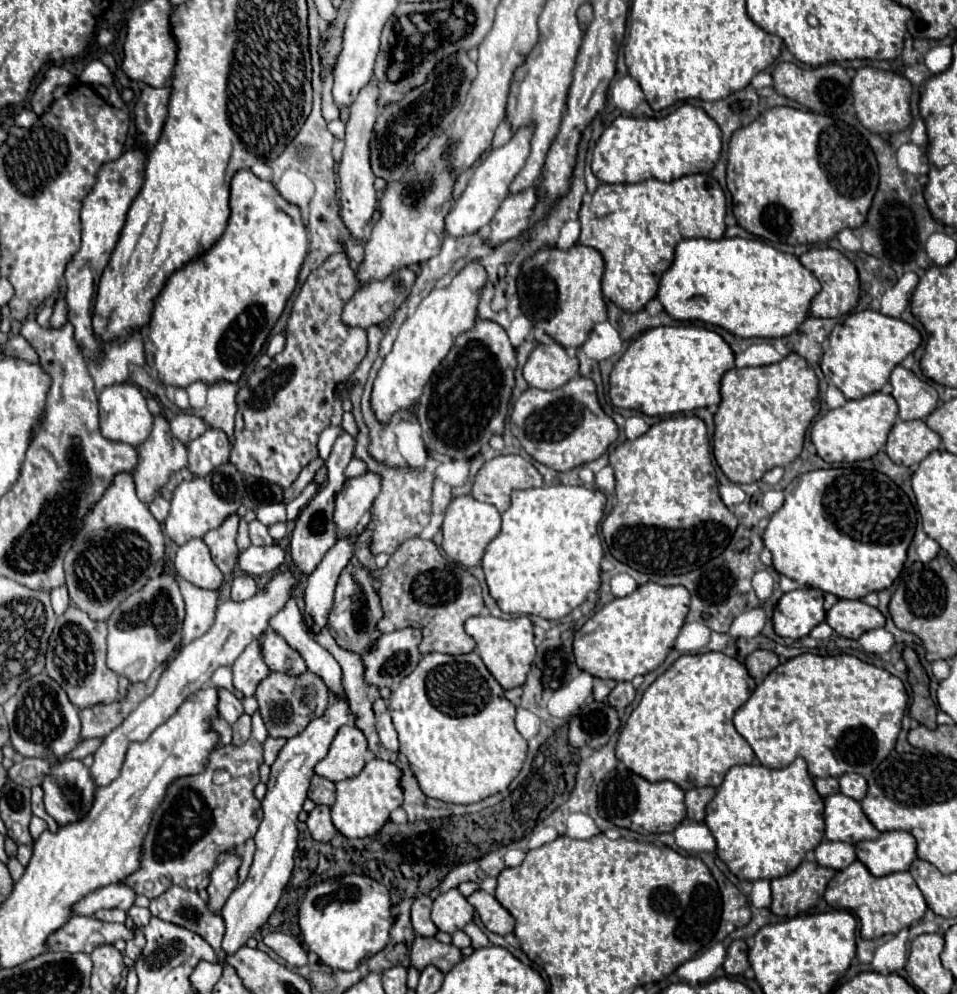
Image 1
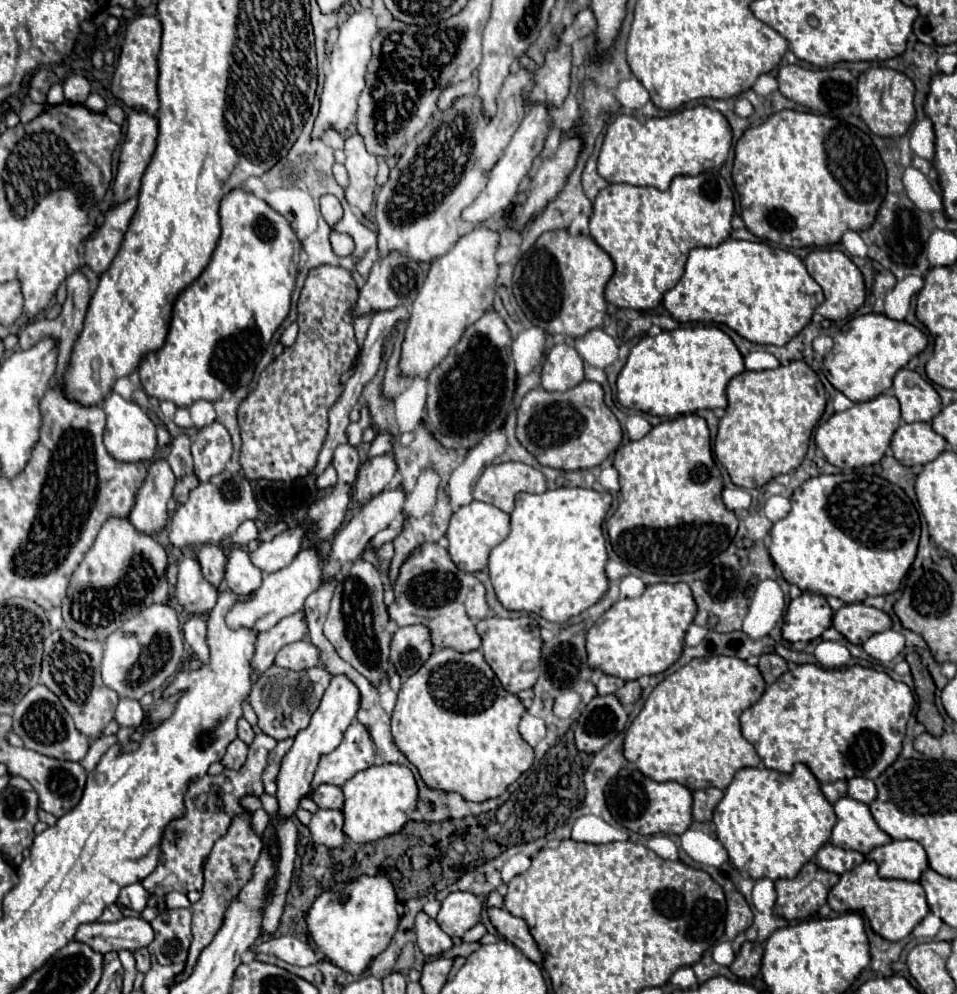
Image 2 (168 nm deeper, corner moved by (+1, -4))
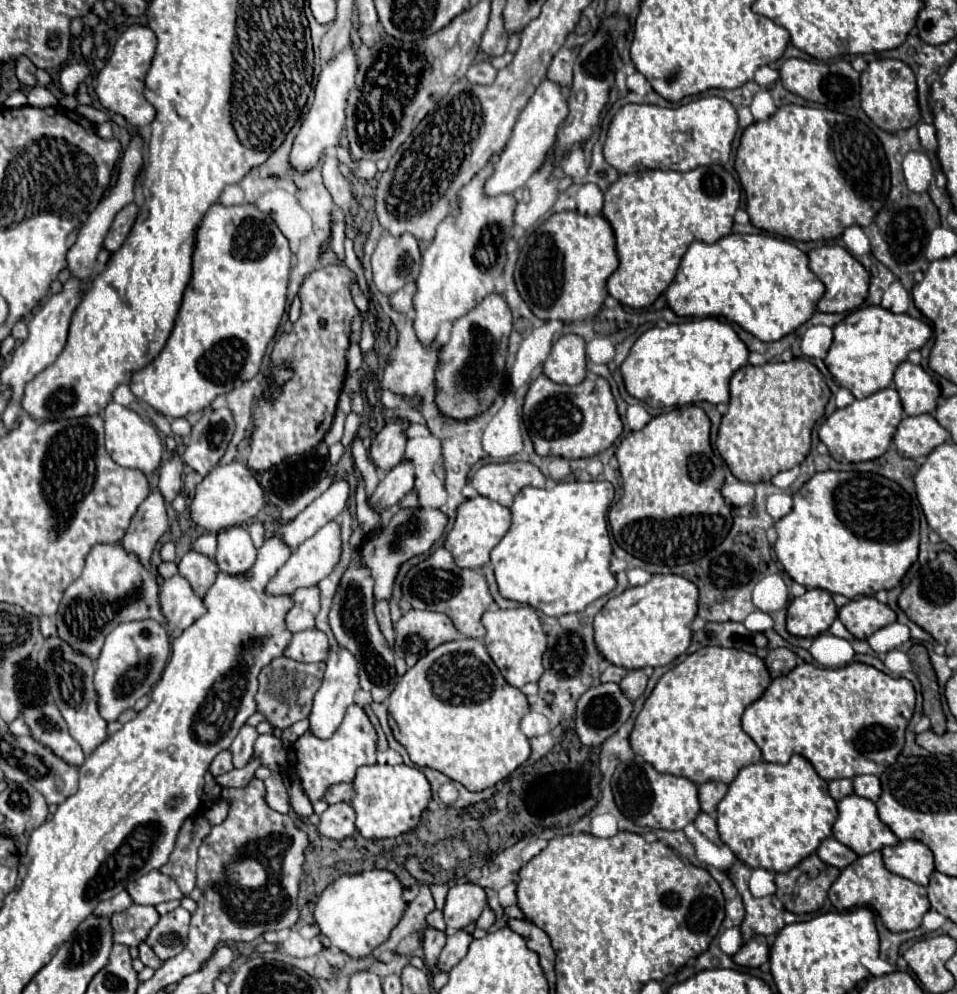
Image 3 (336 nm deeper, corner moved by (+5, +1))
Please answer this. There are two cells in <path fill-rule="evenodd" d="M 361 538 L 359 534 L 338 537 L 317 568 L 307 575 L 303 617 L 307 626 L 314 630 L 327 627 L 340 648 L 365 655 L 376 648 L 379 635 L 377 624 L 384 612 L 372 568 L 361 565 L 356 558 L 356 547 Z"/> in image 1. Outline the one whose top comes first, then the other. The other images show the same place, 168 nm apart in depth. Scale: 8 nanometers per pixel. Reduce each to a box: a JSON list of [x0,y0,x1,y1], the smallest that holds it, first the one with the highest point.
[[303,534,361,629],[327,557,384,655]]

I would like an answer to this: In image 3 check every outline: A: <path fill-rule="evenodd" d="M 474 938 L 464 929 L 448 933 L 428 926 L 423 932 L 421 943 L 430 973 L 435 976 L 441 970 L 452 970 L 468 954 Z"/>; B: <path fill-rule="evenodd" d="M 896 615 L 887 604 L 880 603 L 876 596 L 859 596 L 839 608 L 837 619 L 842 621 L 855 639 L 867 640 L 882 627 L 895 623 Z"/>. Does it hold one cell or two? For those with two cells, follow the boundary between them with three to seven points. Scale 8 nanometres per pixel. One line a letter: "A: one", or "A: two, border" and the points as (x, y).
A: two, border (448, 933), (436, 963), (440, 970)
B: one

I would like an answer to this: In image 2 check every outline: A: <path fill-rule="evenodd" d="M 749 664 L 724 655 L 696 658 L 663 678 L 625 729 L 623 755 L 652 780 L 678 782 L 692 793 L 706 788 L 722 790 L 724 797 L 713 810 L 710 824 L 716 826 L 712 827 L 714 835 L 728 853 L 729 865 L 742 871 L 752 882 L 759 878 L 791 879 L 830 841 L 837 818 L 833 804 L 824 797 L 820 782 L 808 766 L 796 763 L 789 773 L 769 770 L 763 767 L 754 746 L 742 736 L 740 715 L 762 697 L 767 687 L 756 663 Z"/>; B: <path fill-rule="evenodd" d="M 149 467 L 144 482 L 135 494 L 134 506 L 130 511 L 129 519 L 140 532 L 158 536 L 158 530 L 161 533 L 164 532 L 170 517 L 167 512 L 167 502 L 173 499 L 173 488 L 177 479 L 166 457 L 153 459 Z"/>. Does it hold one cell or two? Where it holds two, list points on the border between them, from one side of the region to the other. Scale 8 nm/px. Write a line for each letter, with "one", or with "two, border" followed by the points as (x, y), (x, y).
A: two, border (761, 764), (742, 767), (723, 791)
B: one

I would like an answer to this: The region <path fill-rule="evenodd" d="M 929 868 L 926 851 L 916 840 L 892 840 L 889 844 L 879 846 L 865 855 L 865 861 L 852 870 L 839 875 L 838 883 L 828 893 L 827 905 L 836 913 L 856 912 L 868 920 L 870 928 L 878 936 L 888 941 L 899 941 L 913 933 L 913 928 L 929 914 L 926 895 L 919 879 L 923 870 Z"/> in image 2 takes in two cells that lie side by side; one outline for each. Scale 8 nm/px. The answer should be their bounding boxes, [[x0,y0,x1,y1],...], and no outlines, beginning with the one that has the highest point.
[[865,840,929,881],[827,861,929,941]]

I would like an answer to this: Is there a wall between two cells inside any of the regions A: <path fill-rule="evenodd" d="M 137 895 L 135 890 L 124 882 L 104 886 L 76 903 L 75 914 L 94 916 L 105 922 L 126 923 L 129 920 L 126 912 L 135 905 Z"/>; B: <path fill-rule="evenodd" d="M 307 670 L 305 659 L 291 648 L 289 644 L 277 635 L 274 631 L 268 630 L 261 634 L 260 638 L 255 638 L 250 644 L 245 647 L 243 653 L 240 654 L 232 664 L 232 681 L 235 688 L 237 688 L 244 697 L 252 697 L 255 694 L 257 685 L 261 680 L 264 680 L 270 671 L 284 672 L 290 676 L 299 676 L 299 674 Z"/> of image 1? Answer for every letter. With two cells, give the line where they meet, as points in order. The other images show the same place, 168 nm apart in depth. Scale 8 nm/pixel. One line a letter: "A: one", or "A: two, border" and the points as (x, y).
A: two, border (125, 913), (118, 907), (109, 907), (100, 908), (94, 915)
B: two, border (260, 638), (262, 660), (270, 670)

